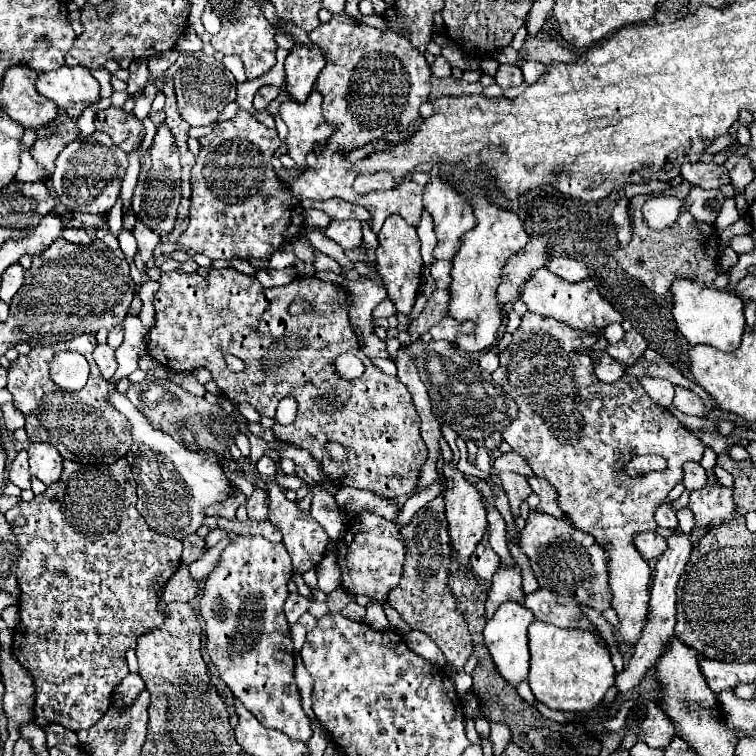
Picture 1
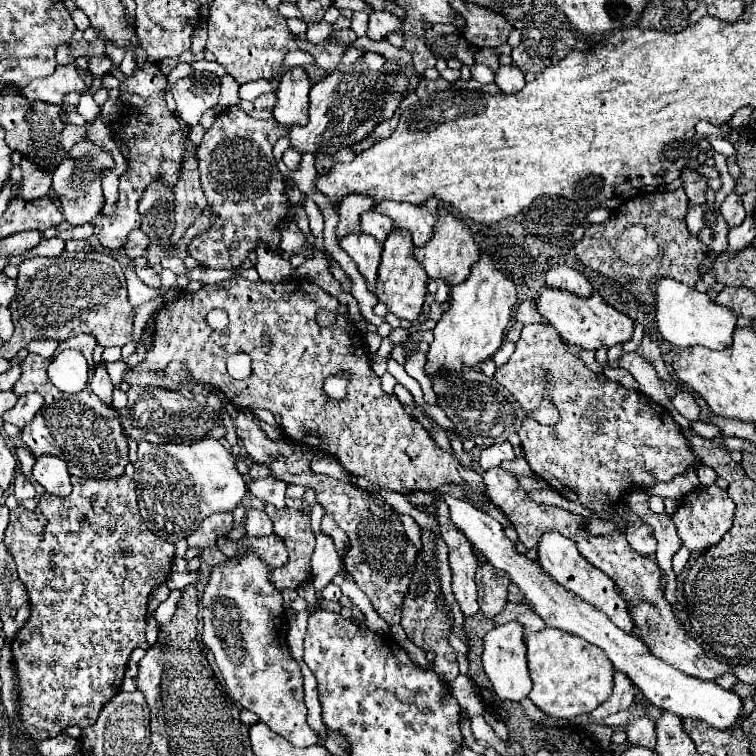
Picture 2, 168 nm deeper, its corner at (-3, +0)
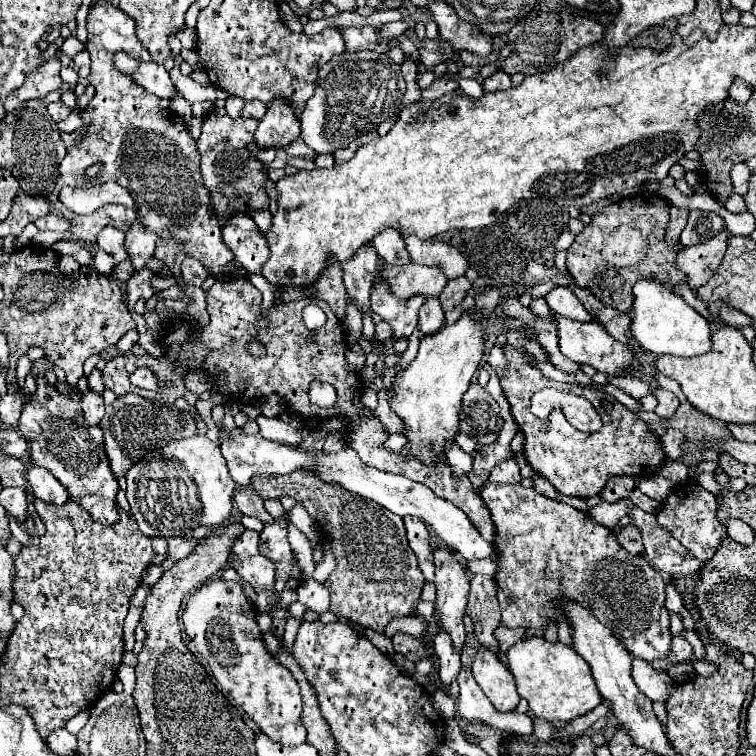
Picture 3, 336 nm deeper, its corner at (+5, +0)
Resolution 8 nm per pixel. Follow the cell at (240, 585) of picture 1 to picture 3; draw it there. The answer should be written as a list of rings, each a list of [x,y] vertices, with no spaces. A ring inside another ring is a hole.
[[[212,580],[198,588],[192,598],[186,602],[184,614],[182,614],[182,624],[186,628],[188,638],[194,642],[196,650],[204,654],[208,660],[214,678],[220,682],[224,690],[230,692],[234,702],[244,708],[244,712],[258,724],[258,728],[274,742],[280,742],[284,746],[298,746],[306,742],[306,728],[300,722],[300,712],[302,712],[302,698],[298,690],[298,682],[294,676],[278,664],[278,660],[268,654],[262,642],[262,634],[256,622],[256,610],[248,602],[248,598],[242,592],[242,586],[236,582],[224,582],[224,580]]]

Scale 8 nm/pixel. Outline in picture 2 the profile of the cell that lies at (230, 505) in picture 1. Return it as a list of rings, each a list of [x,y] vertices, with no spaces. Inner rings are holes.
[[[226,512],[226,514],[212,514],[204,520],[204,524],[200,528],[196,528],[196,532],[192,532],[186,540],[188,540],[188,546],[196,546],[196,548],[206,548],[206,546],[212,546],[216,544],[216,538],[220,534],[228,534],[230,530],[234,528],[234,516],[232,512]]]

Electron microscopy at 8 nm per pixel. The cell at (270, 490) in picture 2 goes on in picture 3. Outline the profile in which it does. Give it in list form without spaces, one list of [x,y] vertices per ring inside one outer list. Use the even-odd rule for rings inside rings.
[[[252,488],[236,490],[234,500],[236,500],[242,514],[258,518],[262,524],[272,524],[274,522],[274,518],[264,510],[264,502],[260,500],[260,496],[256,496],[256,492]]]

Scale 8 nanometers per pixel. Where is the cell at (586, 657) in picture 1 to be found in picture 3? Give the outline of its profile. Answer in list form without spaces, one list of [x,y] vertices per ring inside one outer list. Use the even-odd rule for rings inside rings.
[[[544,638],[520,640],[506,652],[506,664],[516,680],[520,698],[526,698],[530,710],[548,722],[550,720],[570,722],[594,710],[602,702],[600,692],[596,692],[596,684],[592,680],[586,660],[580,658],[570,646],[564,646],[562,642],[550,644]]]

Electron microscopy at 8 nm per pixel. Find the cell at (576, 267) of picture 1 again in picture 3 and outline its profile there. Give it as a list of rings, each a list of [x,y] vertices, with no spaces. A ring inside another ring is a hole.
[[[556,286],[546,296],[546,302],[554,314],[560,314],[560,316],[576,320],[576,322],[592,322],[592,316],[586,312],[582,302],[566,286]]]

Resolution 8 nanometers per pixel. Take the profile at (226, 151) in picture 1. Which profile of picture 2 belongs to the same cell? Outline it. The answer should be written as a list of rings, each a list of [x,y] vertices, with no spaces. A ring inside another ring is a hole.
[[[240,106],[226,108],[206,130],[196,158],[200,164],[200,186],[210,206],[210,228],[188,244],[188,254],[202,266],[234,268],[244,262],[258,242],[278,250],[280,224],[288,218],[288,194],[272,148],[282,136],[288,136],[286,126],[274,120],[256,120]]]

